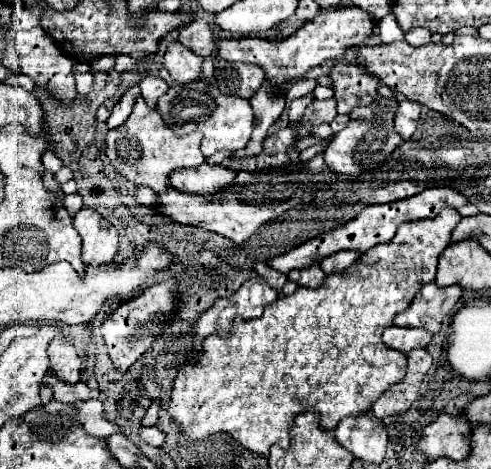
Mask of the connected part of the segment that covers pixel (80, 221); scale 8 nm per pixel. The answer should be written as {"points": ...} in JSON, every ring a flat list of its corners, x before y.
{"points":[[90,209,74,217,74,227,82,237,82,259,88,265,110,265,118,253,118,233,110,221]]}

